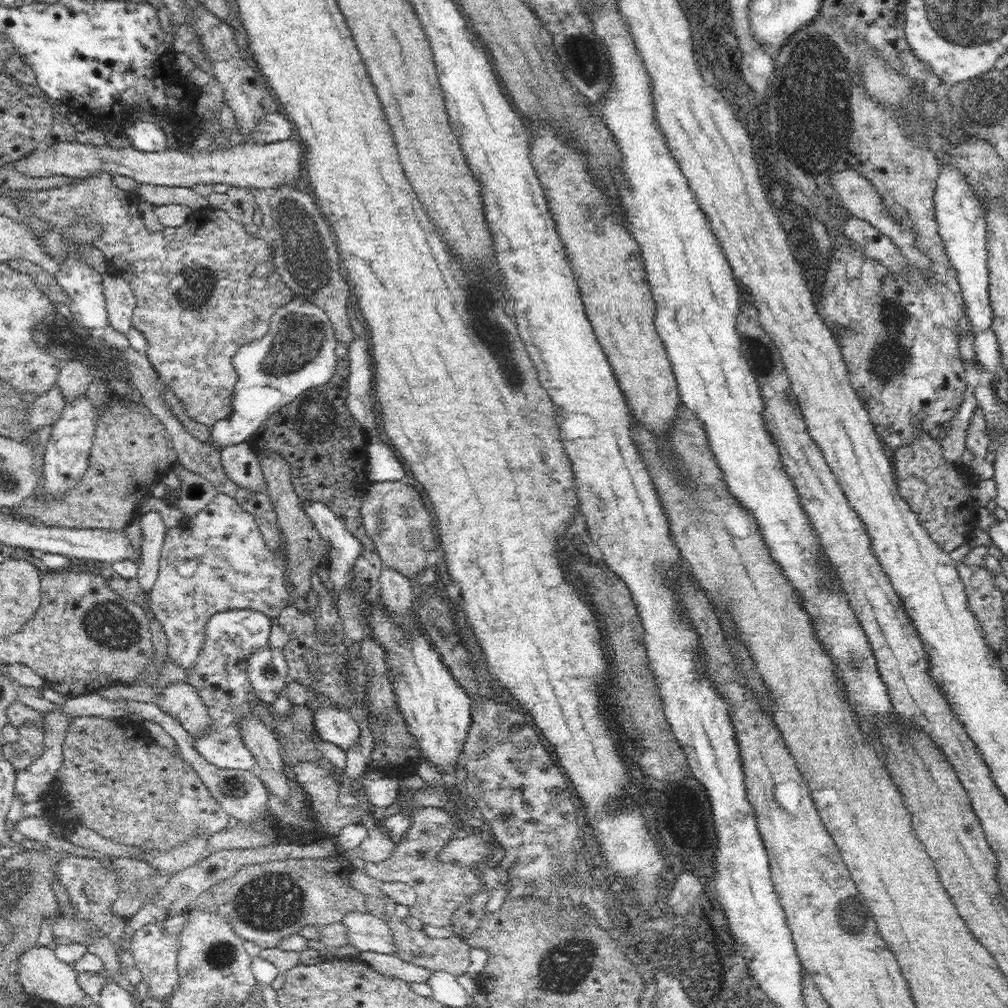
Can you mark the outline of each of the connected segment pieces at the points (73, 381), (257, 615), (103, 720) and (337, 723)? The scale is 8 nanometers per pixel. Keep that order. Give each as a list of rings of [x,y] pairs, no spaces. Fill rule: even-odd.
[[[78,360],[66,361],[57,376],[56,385],[60,387],[65,401],[71,401],[86,394],[92,382],[92,372]]]
[[[234,609],[218,612],[206,626],[205,641],[194,668],[186,670],[188,682],[196,688],[212,721],[210,728],[202,736],[194,736],[196,749],[204,755],[206,761],[222,769],[254,769],[256,759],[244,746],[238,720],[248,714],[259,714],[262,709],[248,679],[248,658],[252,658],[256,650],[269,646],[272,627],[271,619],[259,610]]]
[[[92,715],[74,717],[62,752],[62,766],[54,778],[60,780],[58,790],[64,790],[64,794],[58,792],[58,799],[53,802],[57,806],[57,822],[66,826],[71,819],[79,820],[78,826],[91,828],[121,846],[138,847],[142,860],[148,851],[178,847],[192,835],[216,834],[226,829],[232,820],[189,763],[147,736],[144,728],[131,717],[121,720]]]
[[[331,704],[311,711],[315,732],[321,740],[347,751],[360,736],[360,727],[347,708]]]

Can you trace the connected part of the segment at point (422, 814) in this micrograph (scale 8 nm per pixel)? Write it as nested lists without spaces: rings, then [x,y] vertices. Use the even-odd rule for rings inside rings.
[[[423,807],[411,813],[412,825],[404,834],[391,856],[380,862],[366,862],[365,872],[378,881],[404,882],[416,893],[415,905],[410,908],[411,916],[417,917],[422,924],[445,927],[451,924],[454,910],[465,902],[479,902],[482,889],[482,875],[471,867],[460,865],[458,861],[440,861],[440,852],[449,844],[450,836],[458,832],[458,819],[449,810]]]

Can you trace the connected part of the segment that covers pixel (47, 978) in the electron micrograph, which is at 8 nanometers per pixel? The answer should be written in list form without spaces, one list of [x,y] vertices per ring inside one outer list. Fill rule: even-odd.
[[[38,945],[35,948],[26,949],[15,961],[14,969],[17,987],[40,1002],[50,1001],[56,1006],[76,1006],[81,1004],[82,998],[86,995],[77,983],[78,972],[71,964],[58,960],[53,945]]]

